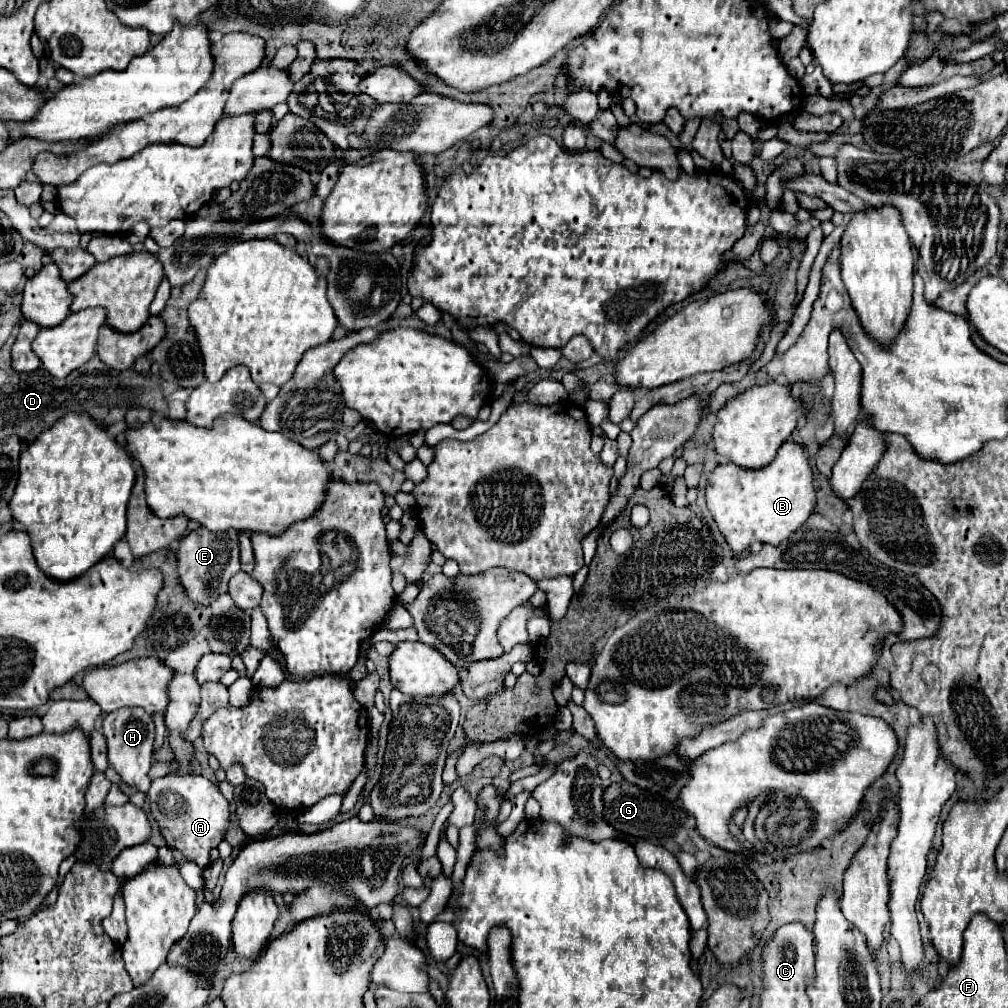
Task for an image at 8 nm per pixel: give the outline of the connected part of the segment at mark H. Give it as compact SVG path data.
M117 709L103 719L103 735L107 741L107 759L111 767L119 773L121 781L125 781L129 787L137 787L141 793L147 793L149 789L149 767L153 757L153 739L155 739L155 725L151 713L143 709Z

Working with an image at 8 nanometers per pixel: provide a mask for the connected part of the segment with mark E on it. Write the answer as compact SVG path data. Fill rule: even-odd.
M199 527L185 535L177 547L177 579L183 587L185 595L197 603L197 605L209 605L219 595L227 593L229 579L241 569L239 565L239 531L227 529L227 531L207 531L205 527Z

